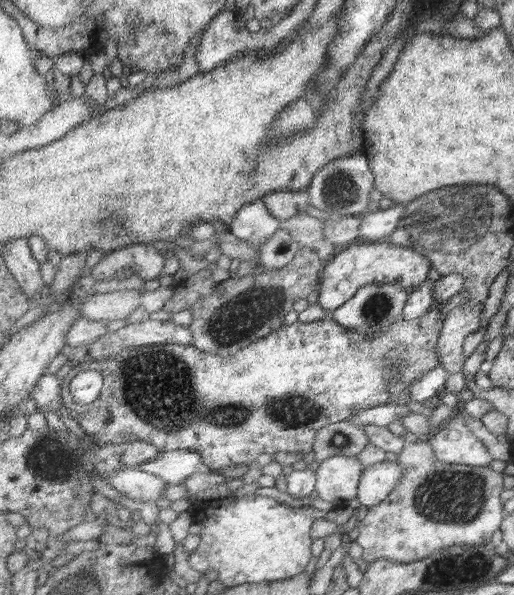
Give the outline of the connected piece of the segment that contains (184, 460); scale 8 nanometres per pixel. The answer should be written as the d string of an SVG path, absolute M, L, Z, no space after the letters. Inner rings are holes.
M190 450L161 452L148 463L143 463L141 470L157 475L167 481L169 485L183 485L196 472L205 468L202 455Z

